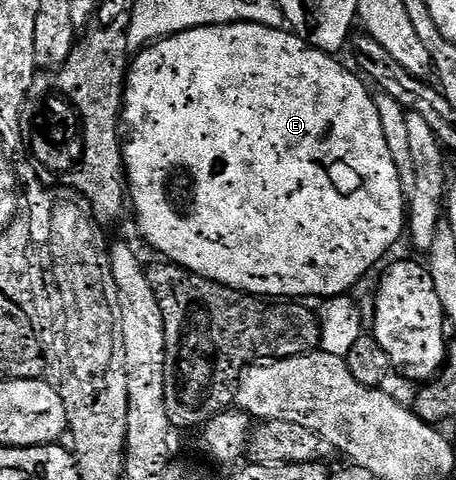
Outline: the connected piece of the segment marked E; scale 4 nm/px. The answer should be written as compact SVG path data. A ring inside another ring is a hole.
M221 23L221 24L219 24L219 26L218 26L218 27L196 27L196 28L195 28L195 29L191 29L191 30L190 30L190 31L180 31L180 33L178 33L178 35L168 35L168 36L167 36L167 37L166 37L166 38L165 38L165 39L158 39L158 40L157 40L157 42L156 42L156 43L151 43L151 44L149 44L149 46L148 46L148 47L146 47L146 48L144 48L144 50L142 50L142 51L141 51L141 52L140 52L140 54L138 54L138 55L137 55L137 56L136 56L136 58L134 58L134 59L133 59L133 60L132 60L132 63L131 63L131 66L130 66L130 68L129 68L129 74L128 74L128 76L127 76L127 82L126 82L126 84L125 84L125 98L124 98L124 100L123 100L123 110L122 110L122 112L121 112L121 122L122 122L122 124L123 124L123 138L122 138L122 141L121 141L121 158L122 158L122 160L123 160L123 166L124 166L124 169L125 169L125 177L126 177L126 180L127 180L127 195L128 195L128 198L129 198L129 199L130 199L130 200L131 200L131 211L134 211L134 213L135 213L135 214L137 214L137 227L138 227L138 229L139 229L139 230L141 230L141 235L142 235L142 237L143 237L143 238L145 238L145 239L146 239L146 241L147 241L147 242L149 242L149 243L150 243L150 245L151 245L151 246L153 246L153 247L154 247L154 249L155 249L155 250L157 250L157 251L158 251L158 253L159 253L159 254L161 254L161 255L158 255L158 256L161 256L161 257L164 257L164 258L165 258L165 259L166 259L166 260L168 260L168 262L171 262L171 263L178 263L178 264L179 264L179 266L181 266L181 267L184 267L184 268L185 268L185 270L186 270L186 271L188 271L188 272L190 272L190 273L192 273L192 274L194 274L194 275L202 275L202 276L203 276L203 277L207 277L207 278L208 278L208 279L210 279L210 280L211 280L211 281L215 281L215 282L216 282L216 283L222 283L222 284L223 284L223 285L224 285L224 287L233 287L233 288L234 288L234 289L235 289L235 290L236 290L236 291L245 291L245 292L246 292L246 293L247 293L247 294L249 294L249 295L260 295L260 296L262 296L262 297L268 297L268 298L269 298L269 299L270 299L270 300L273 300L273 301L301 301L301 300L304 300L304 299L305 299L305 298L306 298L306 297L305 297L305 296L304 296L304 295L318 295L318 297L319 297L319 298L318 298L318 300L321 300L321 301L324 301L324 300L329 300L329 299L330 299L330 298L332 298L332 297L333 297L333 296L344 296L344 295L345 295L345 294L346 294L346 293L349 293L349 292L352 292L352 291L353 291L353 290L351 290L351 289L352 289L352 287L353 287L353 286L355 286L355 285L356 285L356 283L357 283L357 282L359 282L359 281L360 281L360 279L361 279L361 278L363 278L363 277L364 277L364 275L365 275L365 274L367 274L367 273L368 273L368 271L369 271L369 270L371 270L371 269L372 269L372 267L373 267L373 266L375 266L375 265L376 265L376 263L377 263L377 262L379 262L379 261L380 261L380 259L381 259L381 258L383 258L383 257L384 257L384 255L385 255L385 254L387 254L387 253L388 253L388 251L389 251L389 250L391 250L391 249L392 249L392 247L393 247L393 246L395 246L395 245L396 245L396 243L397 243L397 242L399 242L399 241L400 241L400 239L403 239L403 236L404 236L404 235L405 235L405 234L406 234L406 231L407 231L407 192L406 192L406 189L405 189L405 186L403 186L403 184L401 184L401 178L400 178L400 177L399 177L399 169L395 169L395 161L391 161L391 152L390 152L390 151L388 151L388 150L387 150L387 141L386 141L386 140L385 140L385 138L383 138L383 125L379 125L379 109L375 109L375 95L374 95L374 92L373 92L373 91L372 91L372 90L370 90L370 88L369 88L369 87L368 87L368 86L367 86L367 83L366 83L366 80L365 80L365 79L364 79L364 78L362 78L362 76L361 76L361 75L360 75L360 74L357 74L357 73L354 73L354 72L353 72L353 71L352 71L352 70L350 70L350 71L351 71L351 72L349 72L349 71L348 71L348 69L347 69L347 68L345 68L345 67L344 67L344 65L343 65L343 64L341 64L341 63L340 63L340 61L339 61L339 60L337 60L337 59L340 59L340 58L337 58L337 57L334 57L334 56L333 56L333 55L332 55L332 54L330 54L330 52L327 52L327 51L320 51L320 50L319 50L319 49L315 49L315 48L314 48L314 47L313 47L313 46L311 46L311 45L310 45L310 44L309 44L309 43L307 43L307 42L305 42L305 40L304 40L304 39L302 39L302 38L301 38L301 36L300 36L300 35L298 35L298 34L296 34L296 33L294 33L294 32L293 32L293 31L292 31L292 30L289 30L289 29L282 29L282 28L281 28L281 27L268 27L268 26L267 26L267 25L263 25L263 24L262 24L262 23Z

